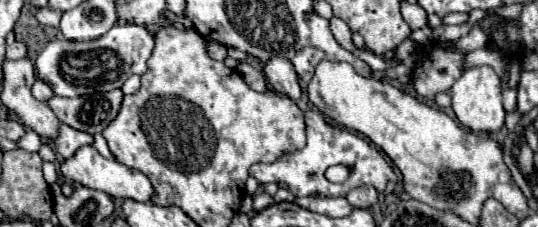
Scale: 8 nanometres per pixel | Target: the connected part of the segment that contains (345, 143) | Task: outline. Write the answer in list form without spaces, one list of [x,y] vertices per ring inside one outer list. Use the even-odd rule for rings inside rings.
[[[310,109],[304,113],[306,117],[306,147],[302,151],[284,155],[276,163],[256,163],[250,167],[250,175],[254,175],[260,183],[282,183],[286,185],[296,197],[302,195],[326,195],[326,197],[344,197],[348,189],[360,187],[360,185],[374,185],[378,191],[386,189],[388,181],[396,181],[394,169],[388,165],[384,155],[372,147],[364,137],[356,135],[356,131],[350,131],[346,127],[332,125],[324,121],[324,115],[316,109]],[[330,165],[344,165],[350,169],[350,177],[344,183],[330,183],[324,177],[324,171]]]

